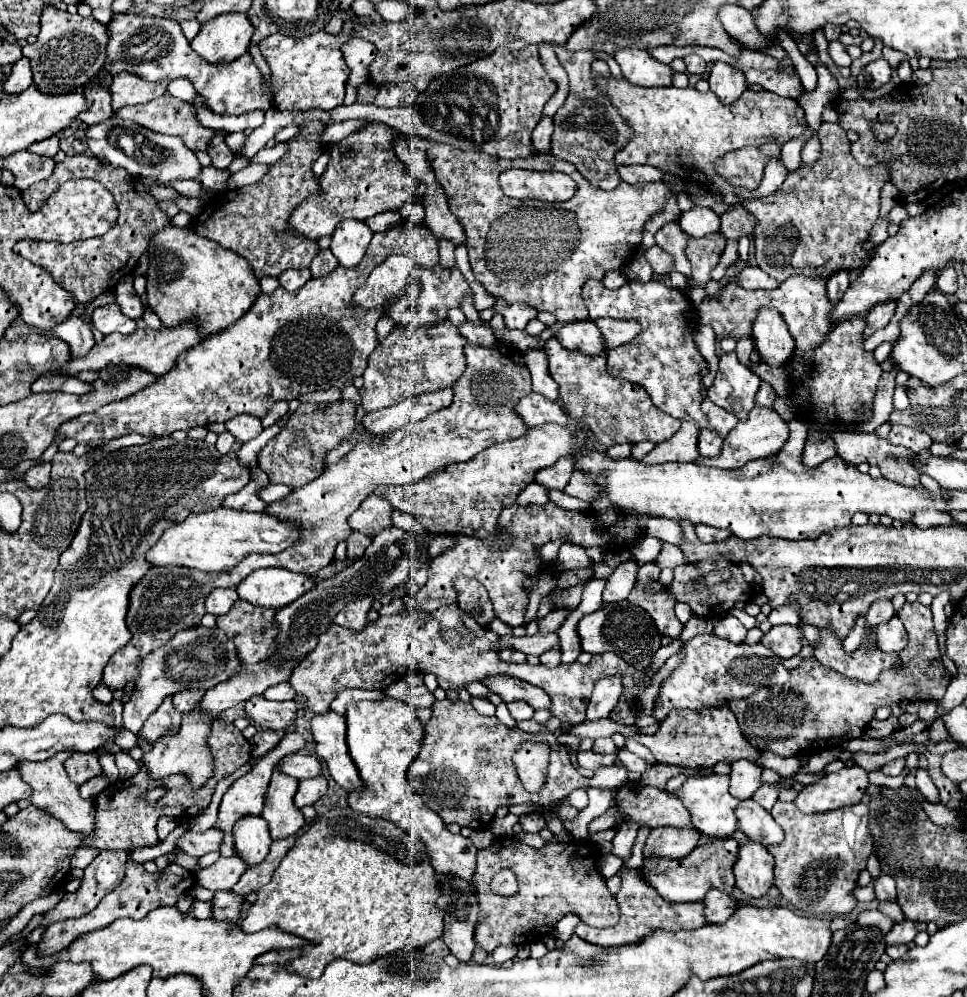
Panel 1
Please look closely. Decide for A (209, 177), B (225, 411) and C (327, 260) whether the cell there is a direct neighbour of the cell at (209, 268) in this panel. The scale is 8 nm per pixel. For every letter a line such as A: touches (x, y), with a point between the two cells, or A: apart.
A: apart
B: touches (236, 321)
C: apart

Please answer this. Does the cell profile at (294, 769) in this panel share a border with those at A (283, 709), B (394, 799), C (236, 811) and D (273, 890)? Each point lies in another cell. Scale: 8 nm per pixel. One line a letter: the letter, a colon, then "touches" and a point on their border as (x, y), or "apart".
A: apart
B: apart
C: touches (286, 756)
D: apart

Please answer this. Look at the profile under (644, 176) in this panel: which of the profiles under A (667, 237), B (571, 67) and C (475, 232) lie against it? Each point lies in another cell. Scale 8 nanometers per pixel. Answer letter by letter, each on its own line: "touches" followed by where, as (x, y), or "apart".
A: apart
B: touches (619, 174)
C: touches (641, 183)

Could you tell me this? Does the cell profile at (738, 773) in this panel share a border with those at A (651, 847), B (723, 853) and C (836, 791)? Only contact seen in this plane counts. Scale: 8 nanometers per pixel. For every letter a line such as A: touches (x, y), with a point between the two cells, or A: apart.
A: apart
B: apart
C: apart

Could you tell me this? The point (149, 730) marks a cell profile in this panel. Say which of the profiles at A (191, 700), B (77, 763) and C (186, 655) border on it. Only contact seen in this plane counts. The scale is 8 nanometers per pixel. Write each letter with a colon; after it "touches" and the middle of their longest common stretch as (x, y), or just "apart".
A: touches (174, 706)
B: apart
C: touches (152, 713)

